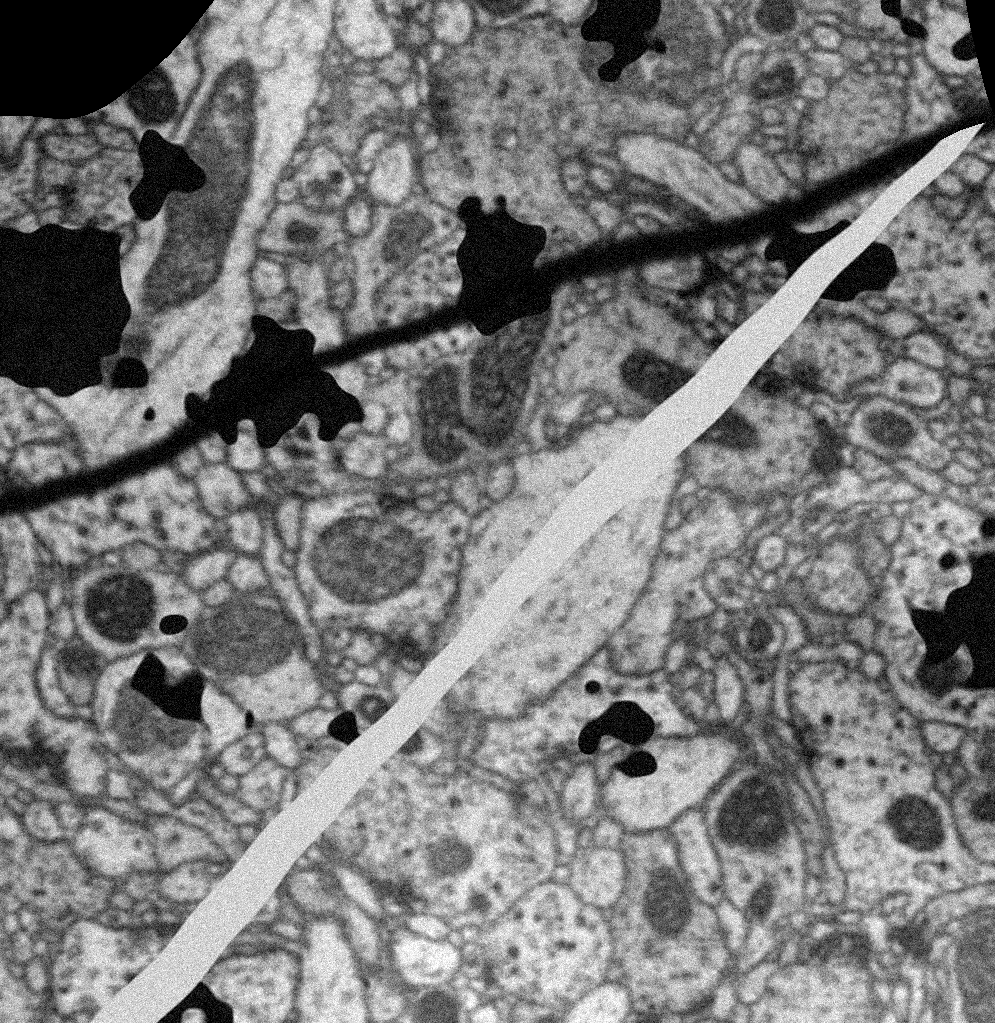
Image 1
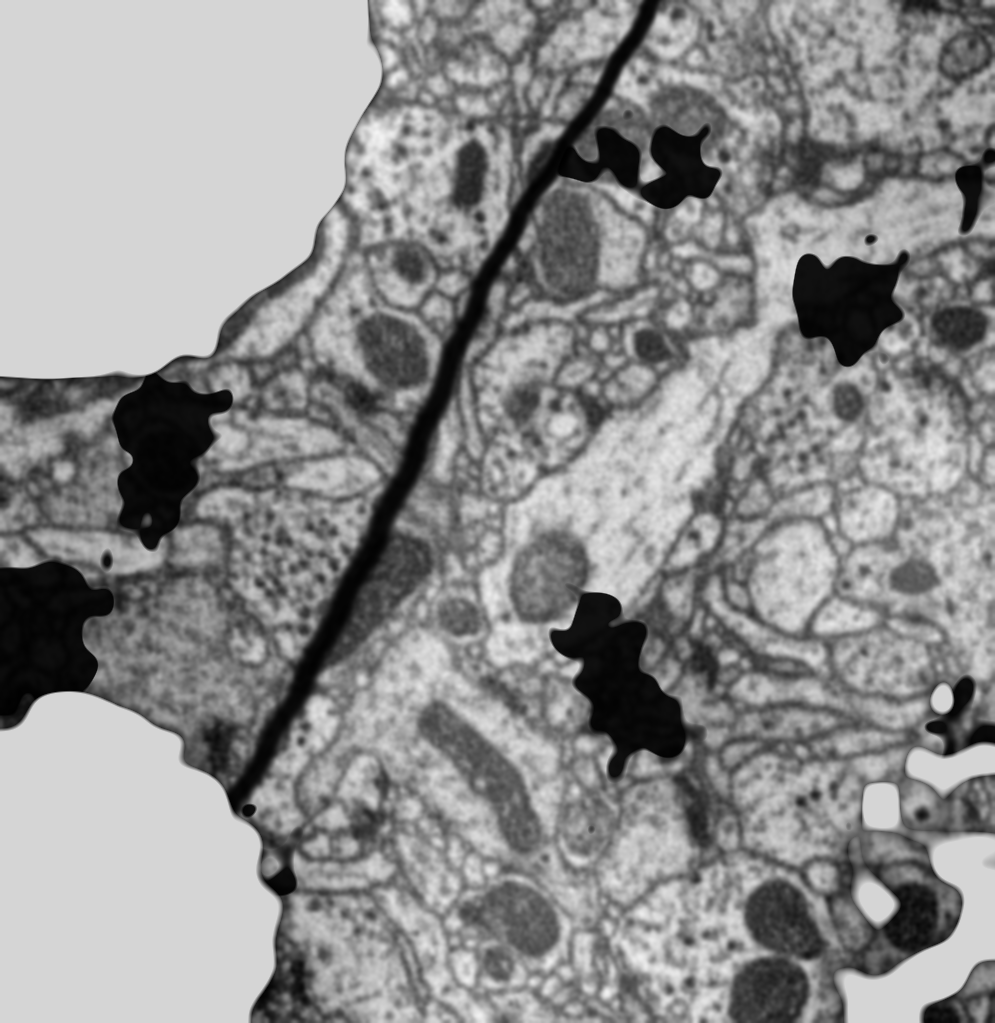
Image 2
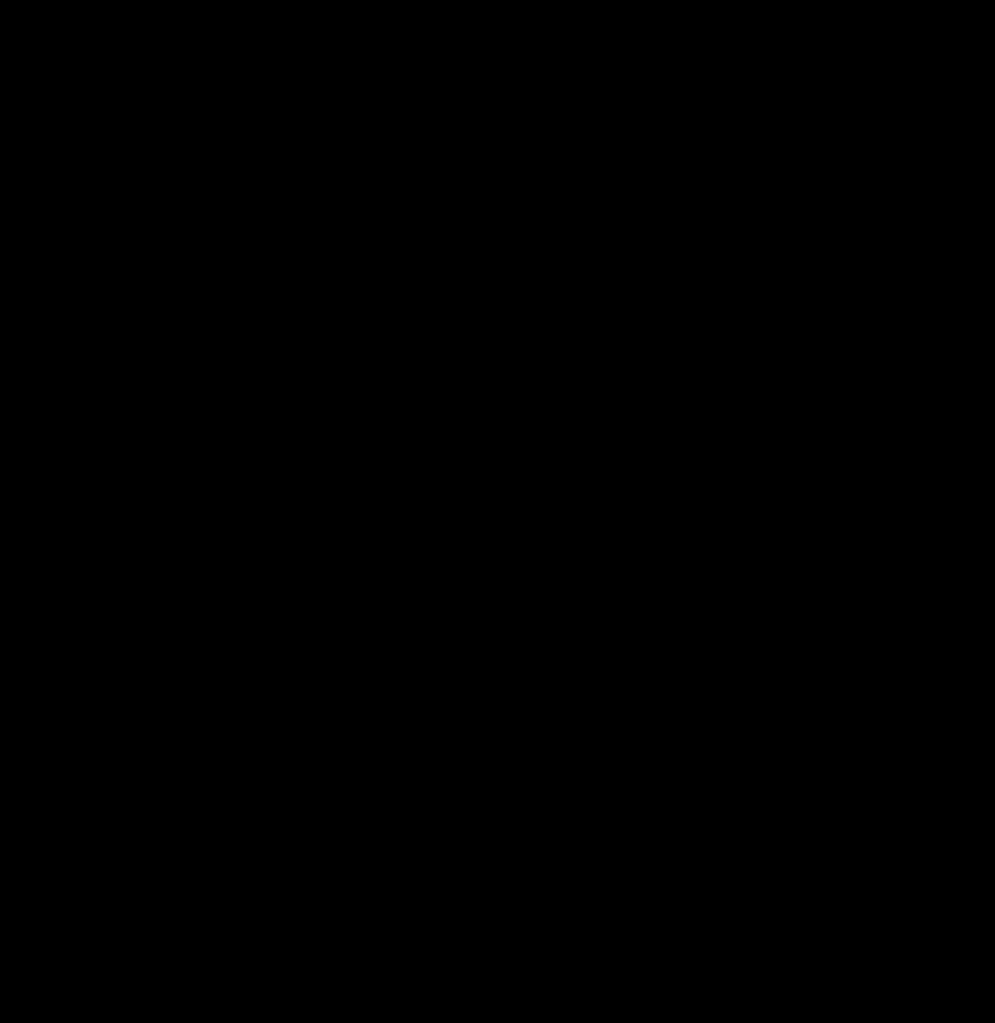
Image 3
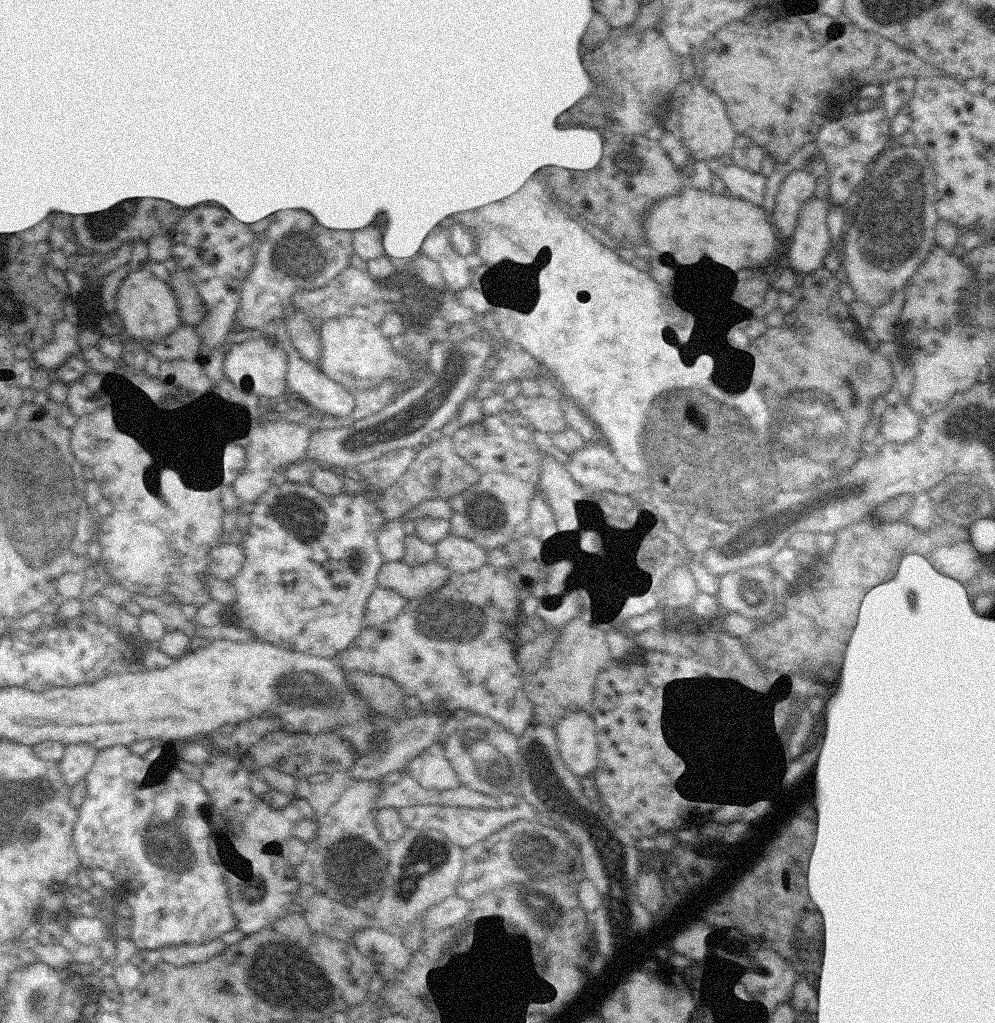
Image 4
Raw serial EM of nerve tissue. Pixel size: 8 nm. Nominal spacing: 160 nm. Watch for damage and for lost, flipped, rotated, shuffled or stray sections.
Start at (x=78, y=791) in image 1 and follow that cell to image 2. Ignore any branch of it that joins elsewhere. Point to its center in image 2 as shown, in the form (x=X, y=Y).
(x=581, y=39)

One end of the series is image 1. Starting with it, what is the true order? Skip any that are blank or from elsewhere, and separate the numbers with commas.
1, 2, 4

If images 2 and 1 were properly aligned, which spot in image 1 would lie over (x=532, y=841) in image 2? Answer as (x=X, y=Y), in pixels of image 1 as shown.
(x=812, y=460)

